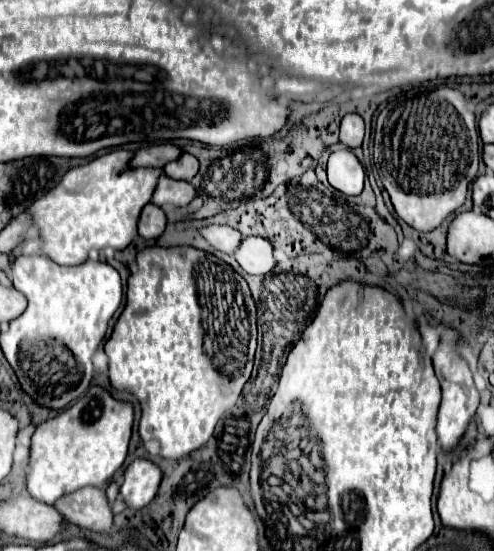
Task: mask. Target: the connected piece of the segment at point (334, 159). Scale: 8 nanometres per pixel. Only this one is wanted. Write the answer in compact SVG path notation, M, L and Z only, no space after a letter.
M339 149L329 155L327 179L345 195L359 195L363 191L363 167L359 159L349 149Z

